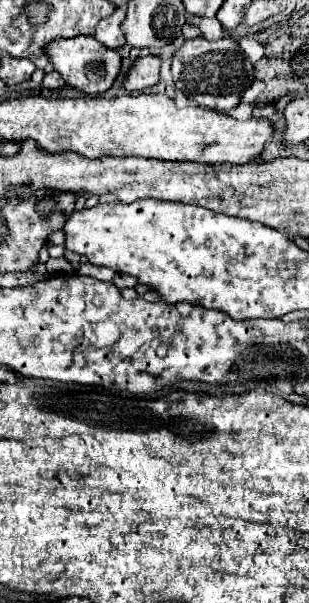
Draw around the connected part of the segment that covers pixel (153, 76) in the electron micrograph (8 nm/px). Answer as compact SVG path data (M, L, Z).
M148 54L140 56L134 62L128 76L124 78L124 88L128 92L142 92L144 88L158 84L158 80L160 80L160 56Z

